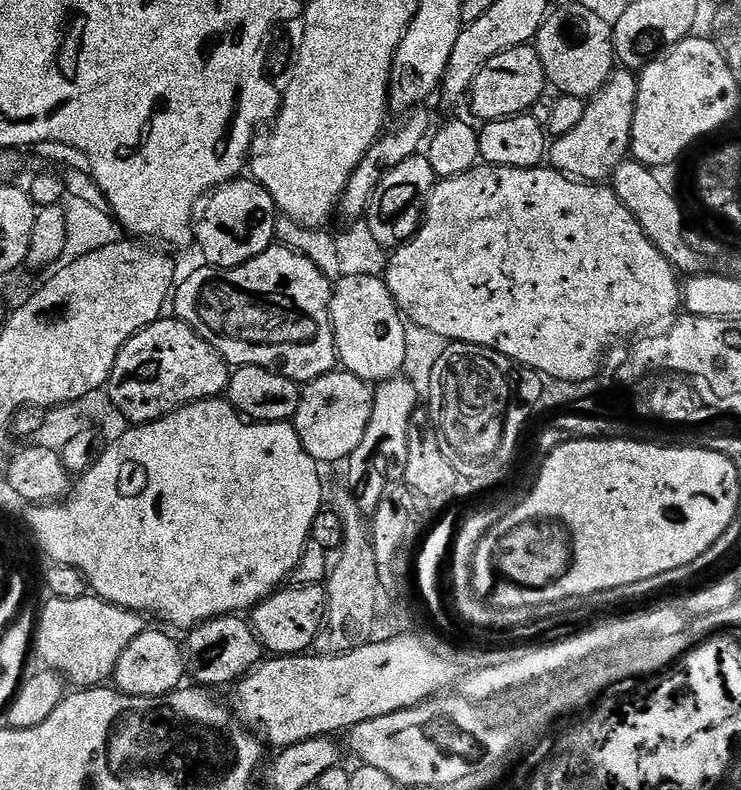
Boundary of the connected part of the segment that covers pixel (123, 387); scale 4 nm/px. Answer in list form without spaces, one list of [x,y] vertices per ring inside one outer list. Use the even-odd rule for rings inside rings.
[[[161,318],[134,334],[128,339],[126,346],[122,346],[112,367],[106,391],[114,406],[129,422],[133,425],[149,424],[151,420],[169,416],[185,404],[223,397],[227,393],[229,379],[230,365],[222,358],[222,354],[218,354],[218,350],[214,350],[214,346],[210,346],[210,342],[203,340],[189,324],[184,324],[181,320]]]

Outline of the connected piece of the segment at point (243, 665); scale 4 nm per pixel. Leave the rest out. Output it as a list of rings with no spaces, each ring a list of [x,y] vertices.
[[[236,614],[217,616],[197,624],[182,640],[184,666],[189,677],[193,676],[195,683],[200,686],[233,685],[245,676],[257,664],[261,663],[264,648],[259,635],[251,628],[251,623]]]

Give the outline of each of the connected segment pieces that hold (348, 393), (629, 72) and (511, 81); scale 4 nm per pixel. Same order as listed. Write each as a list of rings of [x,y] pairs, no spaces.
[[[333,370],[322,378],[303,385],[300,405],[294,417],[294,427],[306,454],[313,456],[321,465],[347,461],[358,450],[358,442],[370,426],[373,389],[353,372]]]
[[[617,67],[602,91],[587,101],[582,122],[578,122],[578,126],[574,126],[570,134],[562,134],[551,141],[551,167],[581,182],[607,181],[618,165],[629,159],[632,119],[639,89],[637,73],[631,68]]]
[[[535,47],[507,48],[502,54],[490,58],[482,70],[478,70],[470,93],[472,112],[480,122],[505,120],[508,116],[524,114],[539,102],[544,88],[546,89],[544,67]]]

